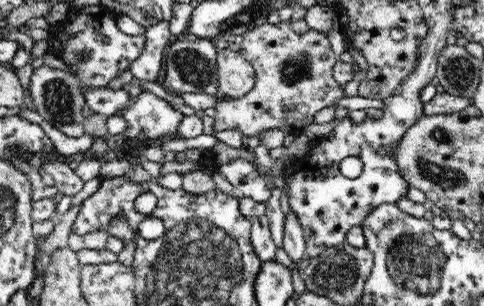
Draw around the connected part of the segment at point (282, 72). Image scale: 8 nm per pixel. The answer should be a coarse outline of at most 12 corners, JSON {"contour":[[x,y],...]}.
{"contour":[[288,21],[242,35],[251,92],[214,131],[298,136],[344,87],[328,35]]}

